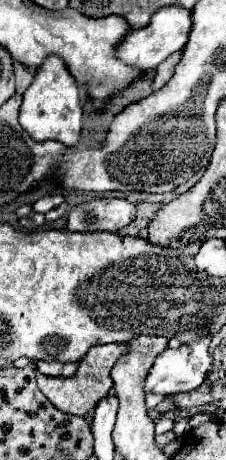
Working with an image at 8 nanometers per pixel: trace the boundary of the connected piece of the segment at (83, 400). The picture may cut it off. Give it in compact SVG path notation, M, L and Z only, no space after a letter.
M100 344L96 348L90 348L90 352L80 360L80 366L72 378L52 378L38 372L38 388L40 392L60 410L74 416L86 416L94 406L108 394L112 380L110 380L110 368L114 362L124 354L124 348L120 344Z

